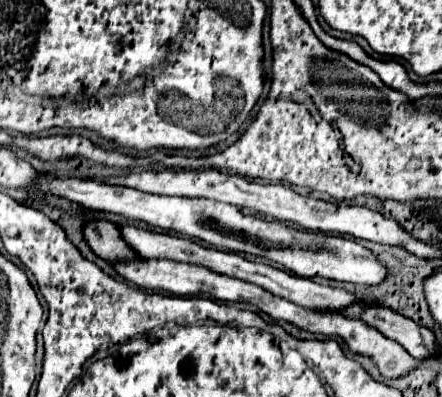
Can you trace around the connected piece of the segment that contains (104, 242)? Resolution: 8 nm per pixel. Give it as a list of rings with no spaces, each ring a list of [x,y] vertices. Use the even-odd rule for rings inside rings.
[[[90,220],[84,224],[82,232],[96,256],[110,262],[122,258],[122,236],[116,224],[108,220]]]

